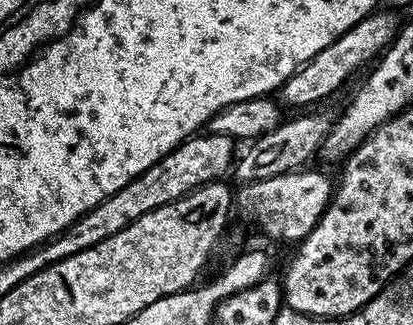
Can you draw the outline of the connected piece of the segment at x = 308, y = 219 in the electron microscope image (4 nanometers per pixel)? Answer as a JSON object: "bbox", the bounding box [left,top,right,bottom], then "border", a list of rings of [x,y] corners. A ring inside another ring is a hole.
{"bbox":[236,169,335,241],"border":[[[299,169],[264,181],[243,183],[236,191],[236,211],[255,223],[270,239],[301,241],[320,221],[334,195],[335,184],[322,171]],[[239,190],[239,191],[238,191]]]}

